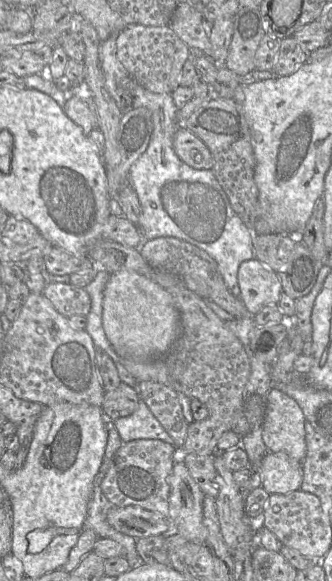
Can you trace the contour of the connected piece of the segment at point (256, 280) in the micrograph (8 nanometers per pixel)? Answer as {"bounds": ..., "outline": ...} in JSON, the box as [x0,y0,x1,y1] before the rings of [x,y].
{"bounds":[237,259,283,315],"outline":[[[258,259],[242,262],[237,279],[240,300],[250,315],[256,315],[266,305],[278,304],[283,290],[277,272]]]}

